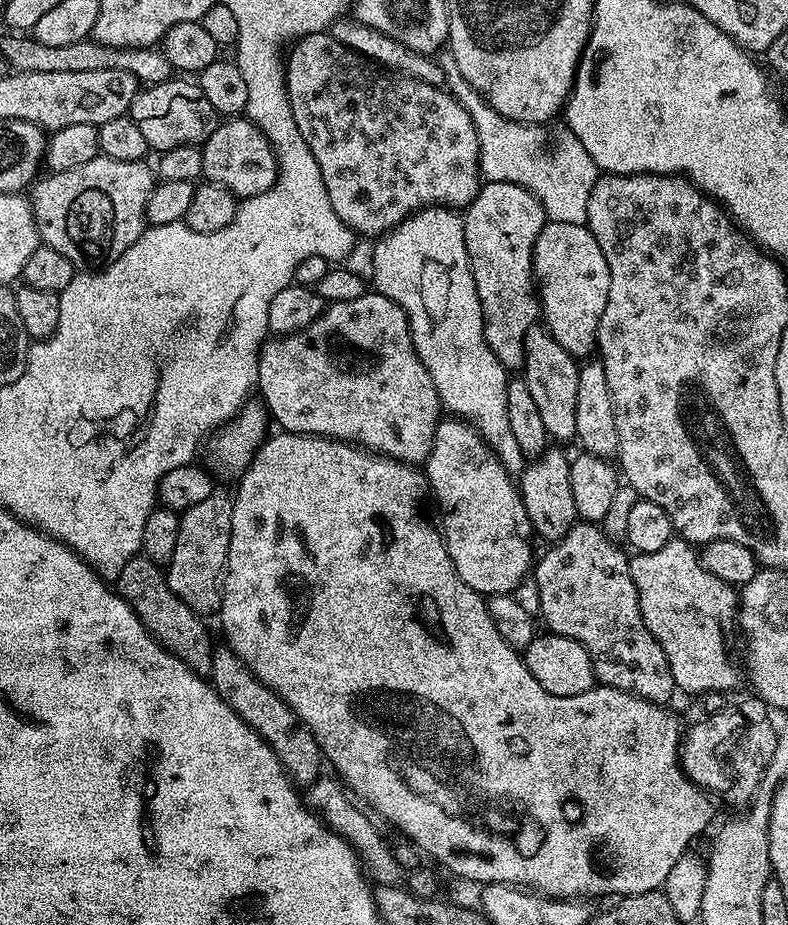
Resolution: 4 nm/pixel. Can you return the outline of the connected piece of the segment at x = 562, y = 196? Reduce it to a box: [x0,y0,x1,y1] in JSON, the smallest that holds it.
[438,54,598,226]

